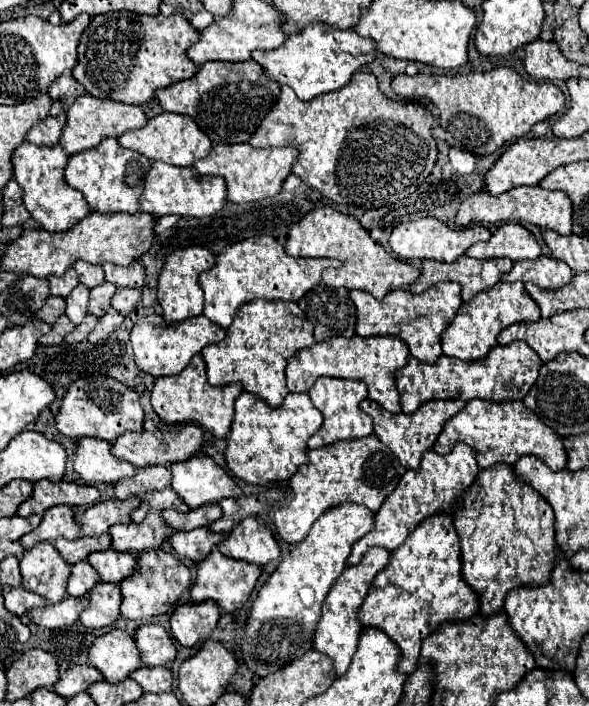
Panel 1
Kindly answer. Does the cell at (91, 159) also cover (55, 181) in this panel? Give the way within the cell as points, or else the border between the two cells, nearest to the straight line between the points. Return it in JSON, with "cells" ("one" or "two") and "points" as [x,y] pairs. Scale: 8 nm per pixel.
{"cells":"two","points":[[70,156],[69,163],[65,167],[65,181],[77,191],[83,193],[91,206],[92,212]]}

